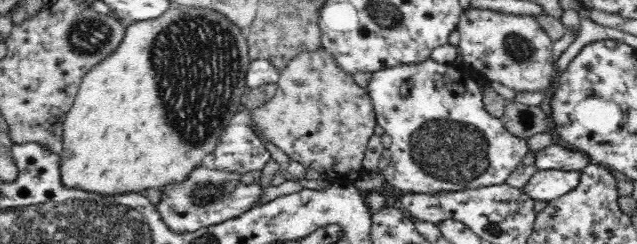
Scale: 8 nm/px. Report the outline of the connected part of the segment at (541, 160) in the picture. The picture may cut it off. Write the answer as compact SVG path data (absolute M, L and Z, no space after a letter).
M551 145L536 153L535 166L541 170L574 170L580 172L590 164L590 157L559 145Z

